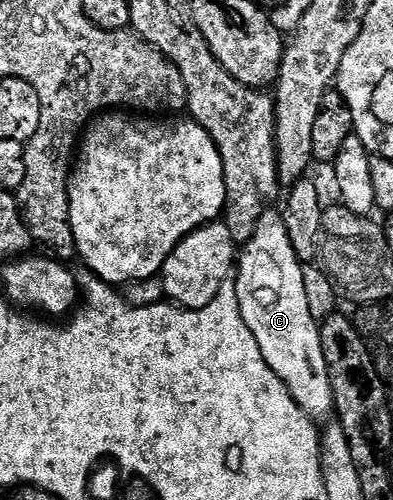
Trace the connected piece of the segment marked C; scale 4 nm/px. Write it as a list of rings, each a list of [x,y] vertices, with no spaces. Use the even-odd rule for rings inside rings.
[[[267,211],[252,239],[237,254],[234,286],[240,315],[244,315],[248,331],[256,335],[256,343],[260,343],[260,355],[272,367],[275,378],[288,387],[298,406],[311,418],[319,419],[335,412],[334,392],[322,350],[320,325],[308,311],[302,267],[285,229],[283,214]]]

